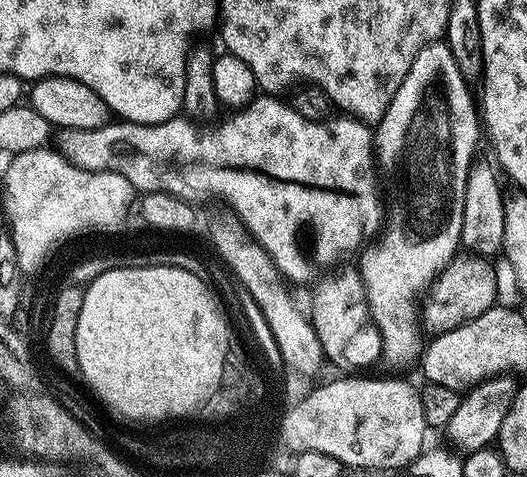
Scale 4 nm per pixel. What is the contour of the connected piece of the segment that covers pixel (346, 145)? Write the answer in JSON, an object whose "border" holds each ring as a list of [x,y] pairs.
{"border":[[[257,95],[243,109],[233,112],[229,121],[222,122],[209,134],[199,133],[196,130],[199,128],[184,115],[157,125],[116,119],[97,129],[59,130],[55,134],[54,145],[74,167],[122,175],[122,179],[130,179],[132,188],[141,194],[173,193],[175,197],[193,199],[199,193],[209,193],[212,197],[222,197],[289,282],[311,282],[312,265],[300,246],[304,225],[312,232],[317,259],[324,263],[339,253],[359,250],[365,240],[364,228],[375,215],[378,205],[374,133],[363,121],[348,115],[341,116],[341,121],[334,122],[332,129],[327,129],[324,121],[306,119],[289,102],[287,105],[280,100],[284,99],[276,95]]]}

